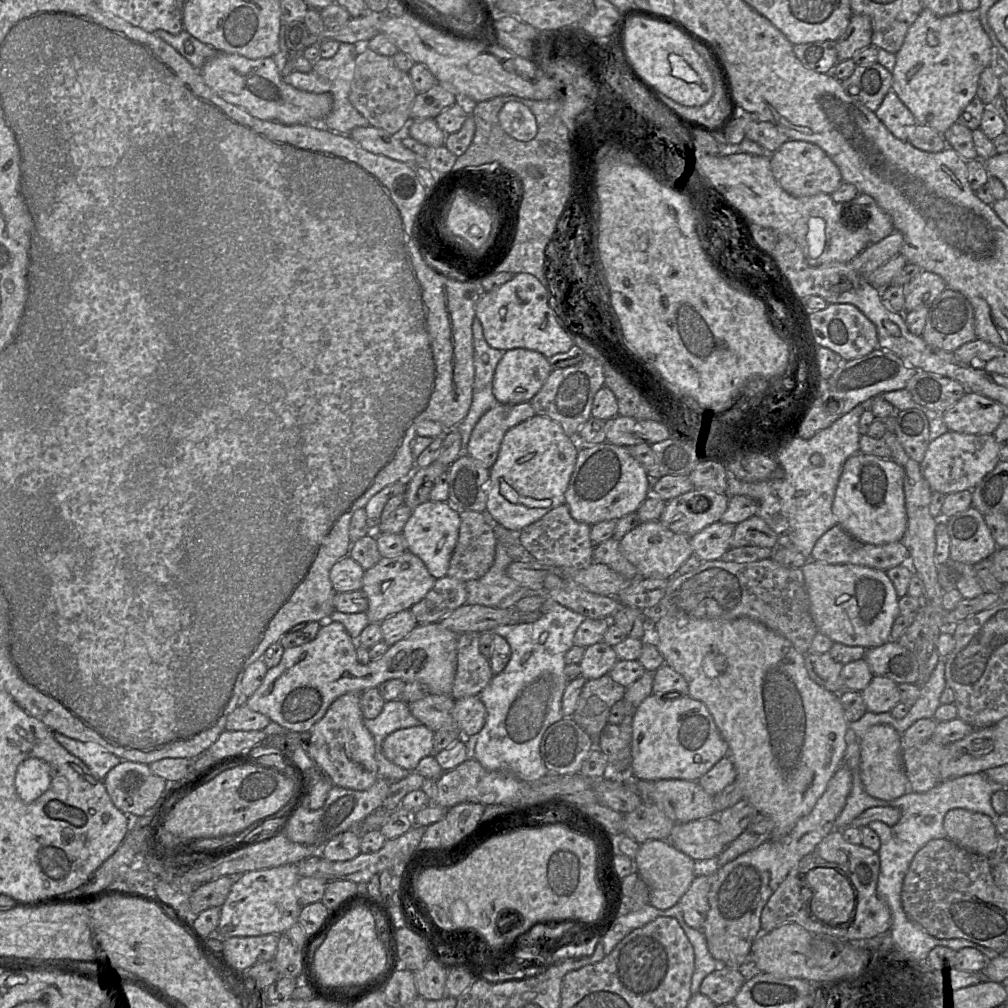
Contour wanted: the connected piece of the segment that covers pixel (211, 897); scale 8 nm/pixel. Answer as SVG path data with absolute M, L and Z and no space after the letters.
M222 876L214 881L200 885L191 898L191 908L194 914L209 908L220 908L238 876Z

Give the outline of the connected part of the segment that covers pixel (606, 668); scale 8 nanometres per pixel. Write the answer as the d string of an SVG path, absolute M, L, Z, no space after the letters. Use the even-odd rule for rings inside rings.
M599 642L585 648L579 666L581 676L587 680L598 679L607 675L617 663L618 657L612 646Z

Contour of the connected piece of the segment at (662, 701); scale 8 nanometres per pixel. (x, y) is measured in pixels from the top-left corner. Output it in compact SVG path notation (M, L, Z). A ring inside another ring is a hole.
M677 692L663 694L661 697L651 694L636 709L631 720L632 759L630 778L632 780L677 779L697 781L718 761L728 756L728 746L709 713L707 707L690 696L680 696Z

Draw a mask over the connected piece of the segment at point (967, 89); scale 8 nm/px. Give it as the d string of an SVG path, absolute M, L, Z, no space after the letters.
M923 8L917 19L909 27L903 44L895 53L891 90L910 110L917 124L931 127L943 134L956 123L961 111L975 98L981 72L992 66L993 45L981 26L976 12L959 12L938 16Z

